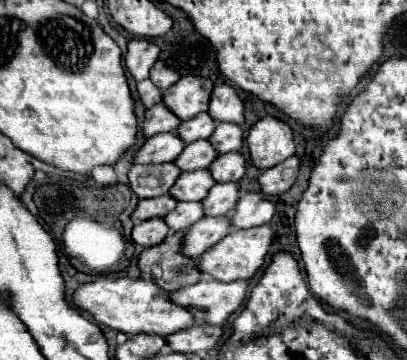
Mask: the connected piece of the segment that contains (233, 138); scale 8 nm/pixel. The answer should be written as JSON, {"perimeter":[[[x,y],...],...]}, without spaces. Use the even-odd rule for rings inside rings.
{"perimeter":[[[219,123],[217,129],[213,131],[213,137],[209,137],[209,143],[217,153],[229,153],[229,151],[239,151],[243,145],[243,131],[239,125],[233,123]]]}

